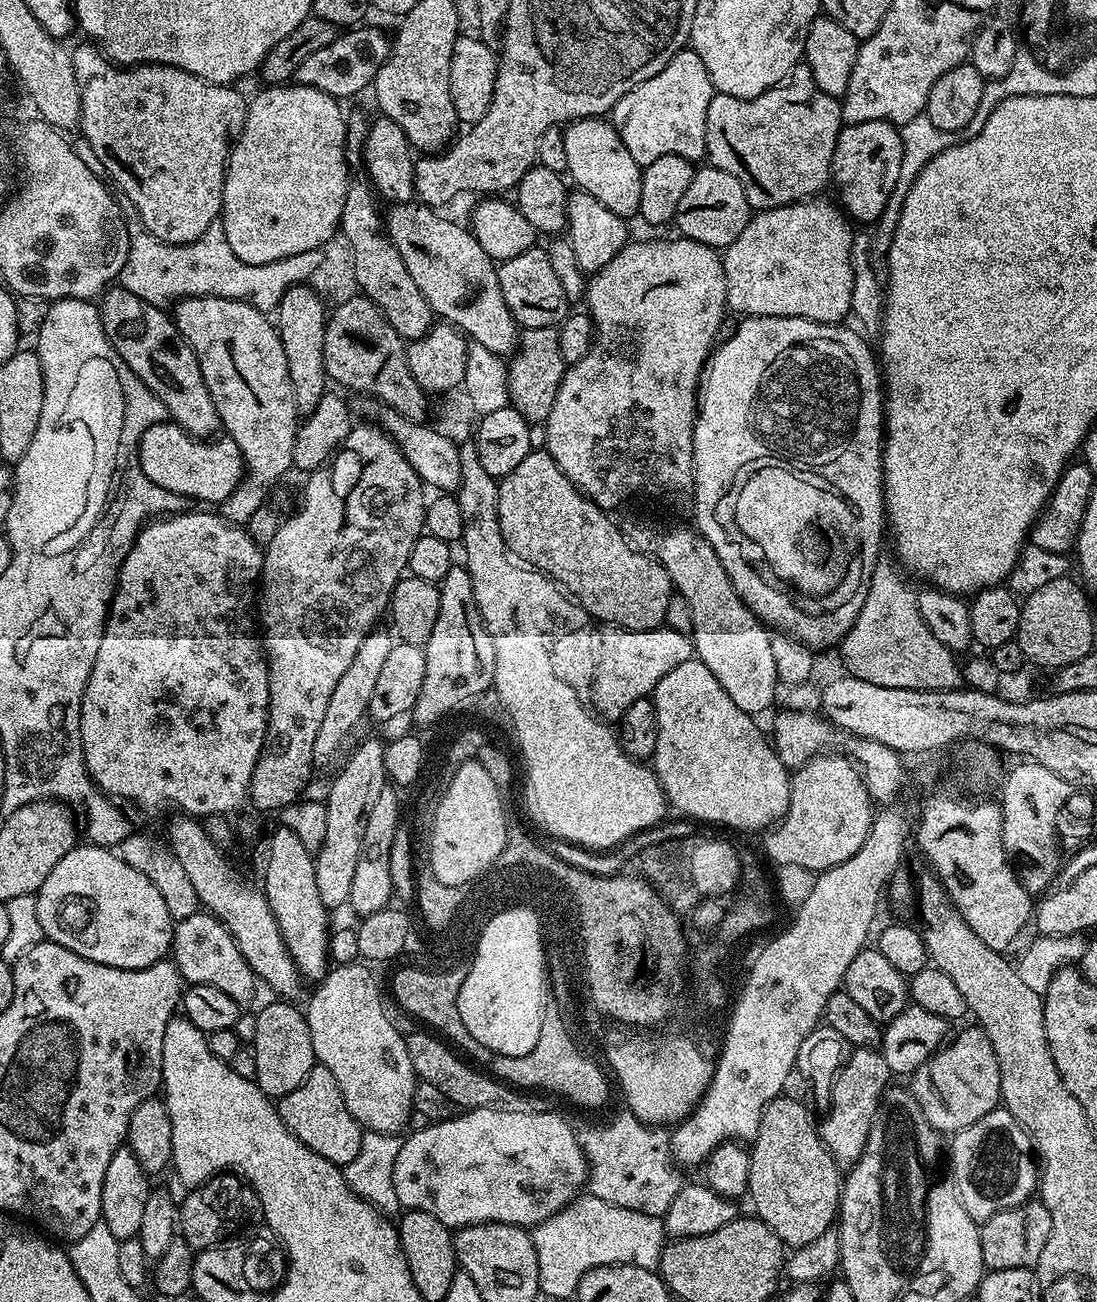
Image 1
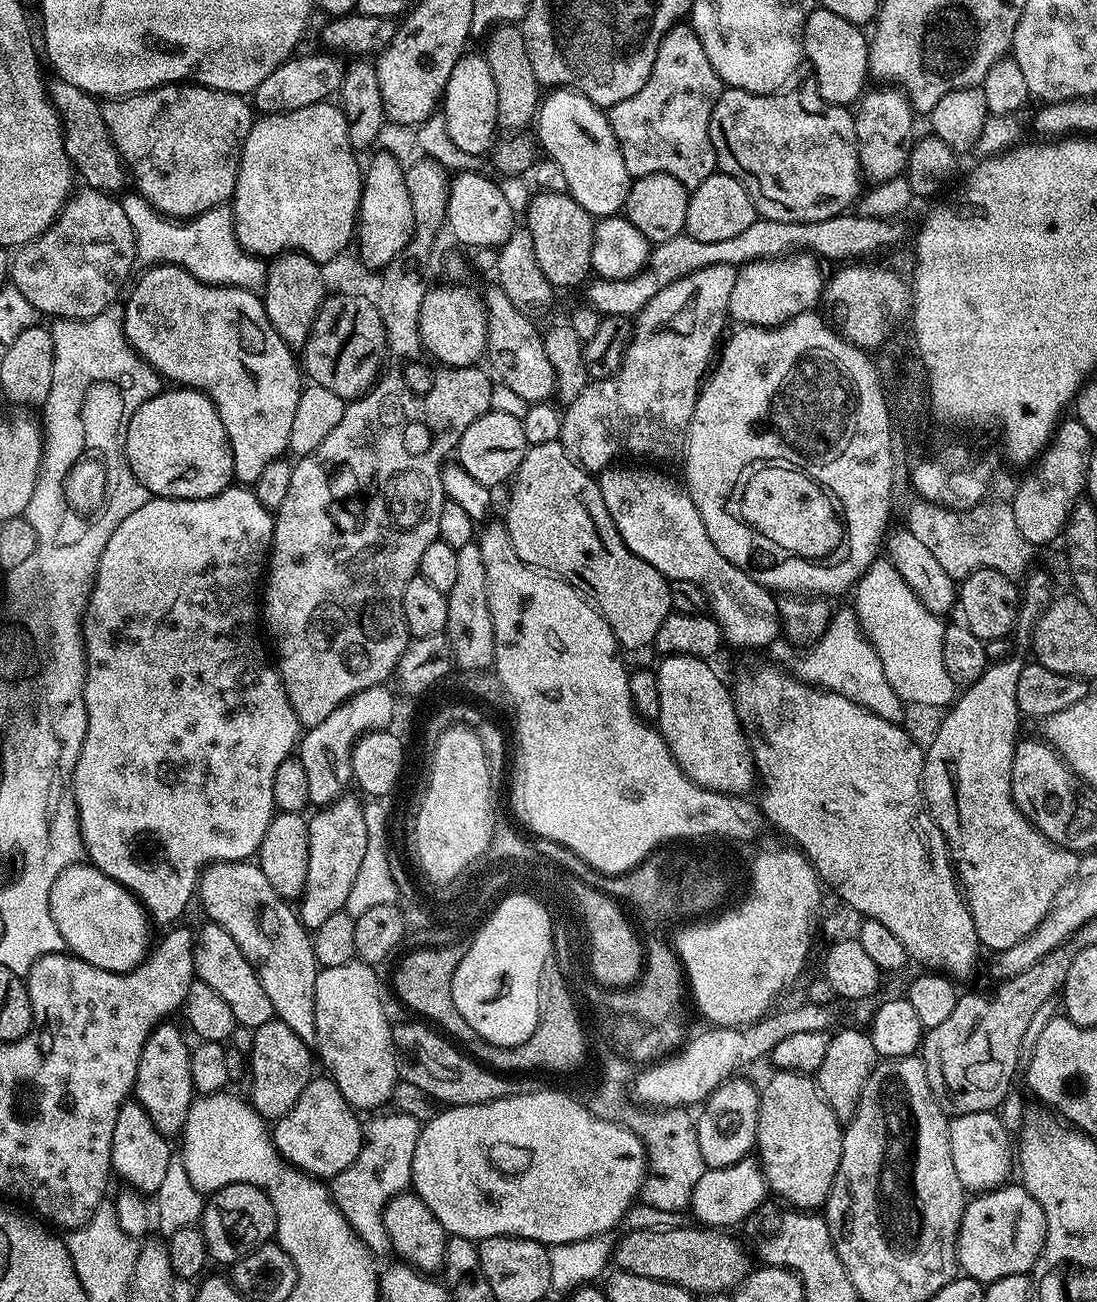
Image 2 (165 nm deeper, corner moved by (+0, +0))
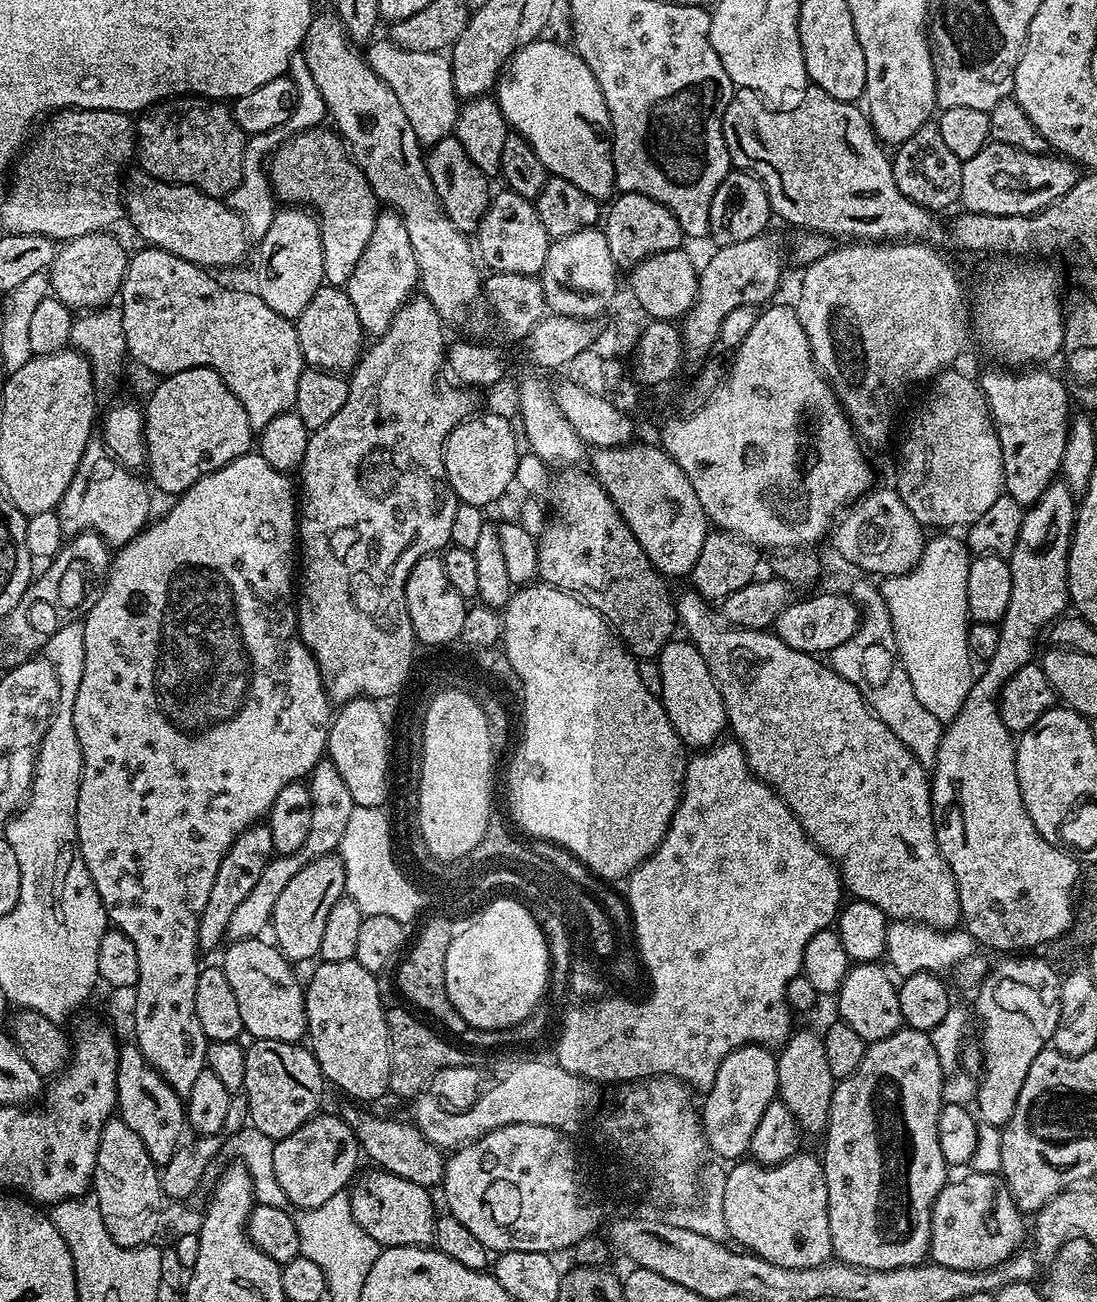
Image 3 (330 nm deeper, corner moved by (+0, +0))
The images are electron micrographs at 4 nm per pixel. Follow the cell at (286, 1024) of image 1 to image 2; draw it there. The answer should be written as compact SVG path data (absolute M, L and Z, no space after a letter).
M275 1018L262 1026L258 1026L251 1033L251 1036L250 1080L252 1076L252 1096L250 1095L250 1103L258 1115L264 1117L265 1121L275 1122L286 1115L290 1106L294 1106L294 1102L298 1102L298 1094L302 1094L302 1090L306 1090L308 1083L313 1080L312 1060L314 1064L314 1052L309 1044L302 1042L302 1038L298 1038L298 1034L294 1034L294 1030L290 1030L290 1026L286 1026L286 1022Z

